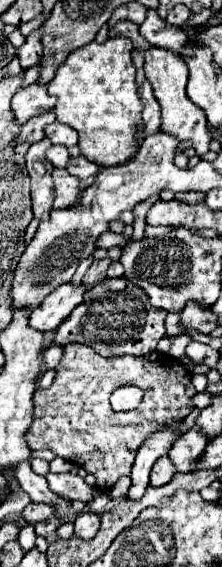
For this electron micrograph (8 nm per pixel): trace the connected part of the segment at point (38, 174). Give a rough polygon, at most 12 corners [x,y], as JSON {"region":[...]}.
{"region":[[49,140],[27,152],[33,216],[49,218],[53,204]]}

